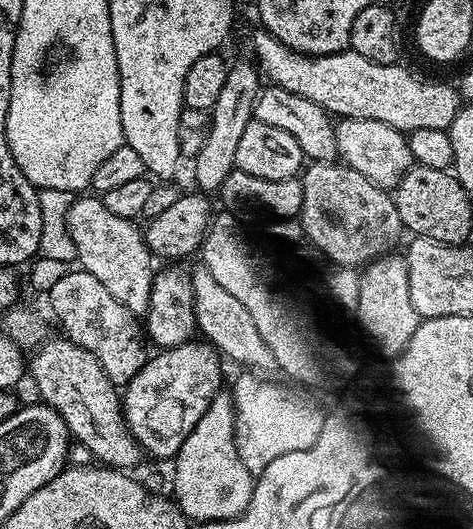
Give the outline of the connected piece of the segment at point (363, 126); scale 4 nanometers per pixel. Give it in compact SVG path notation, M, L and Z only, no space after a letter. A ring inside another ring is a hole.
M343 118L337 123L334 131L337 157L345 165L360 172L360 176L368 176L372 184L388 191L393 191L400 179L410 171L411 166L415 165L407 139L407 135L401 130L392 128L392 124L367 118Z

